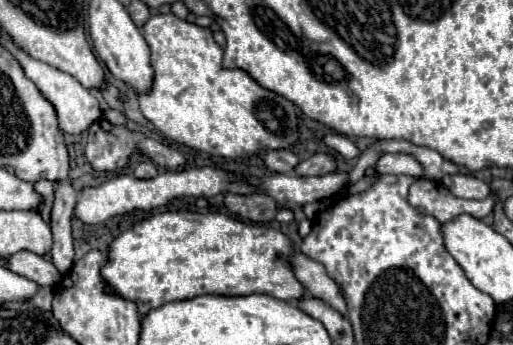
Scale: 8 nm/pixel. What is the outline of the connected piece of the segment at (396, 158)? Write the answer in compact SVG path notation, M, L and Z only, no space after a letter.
M385 154L381 158L381 172L385 174L409 174L423 176L421 164L407 154Z

